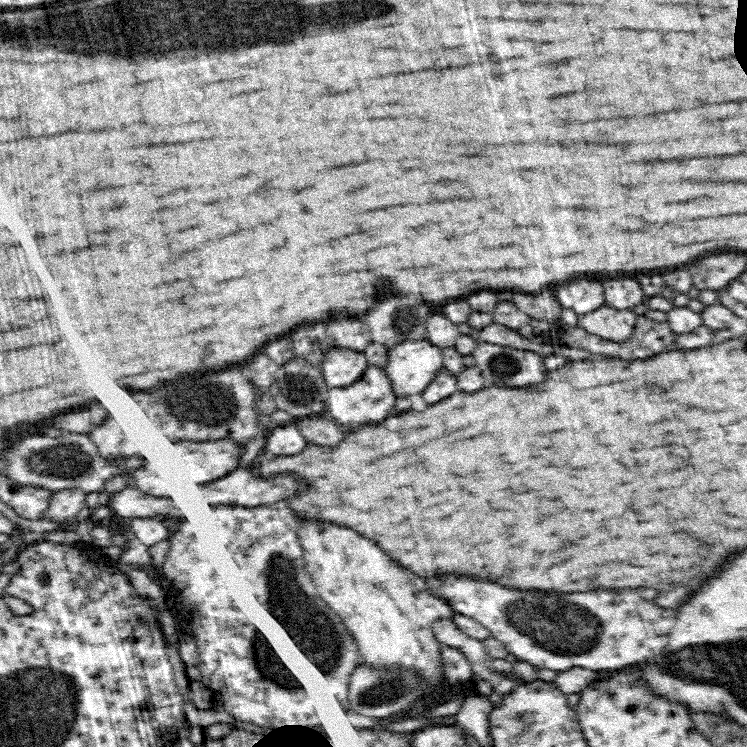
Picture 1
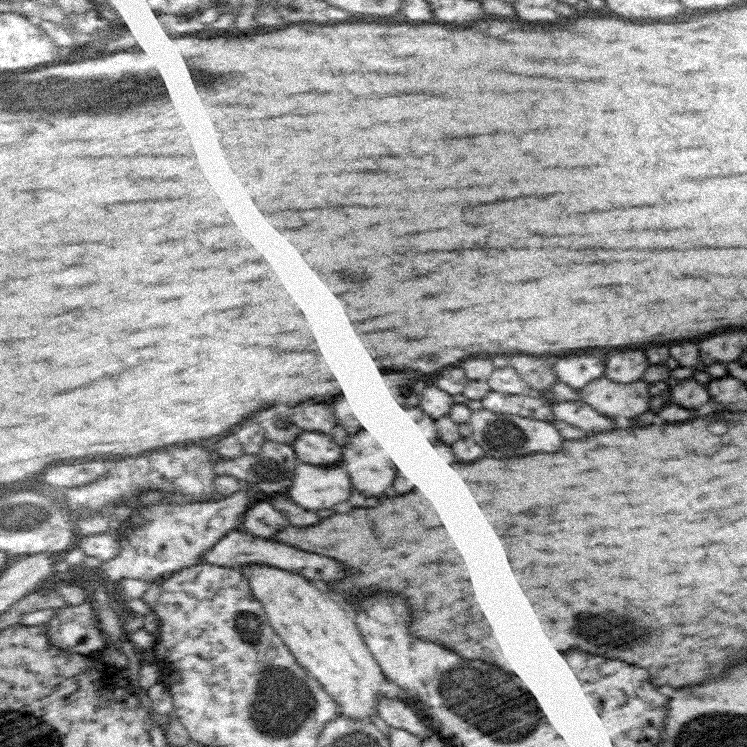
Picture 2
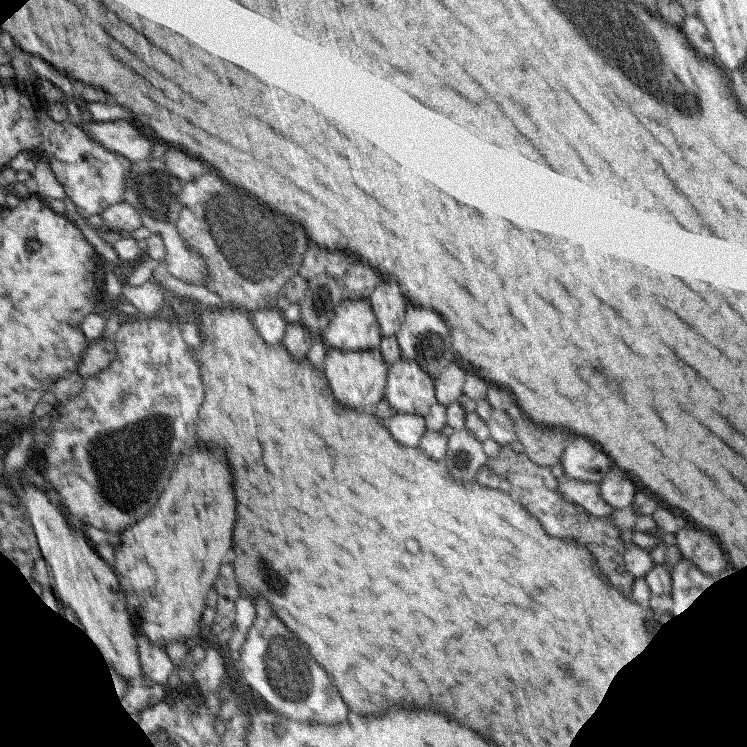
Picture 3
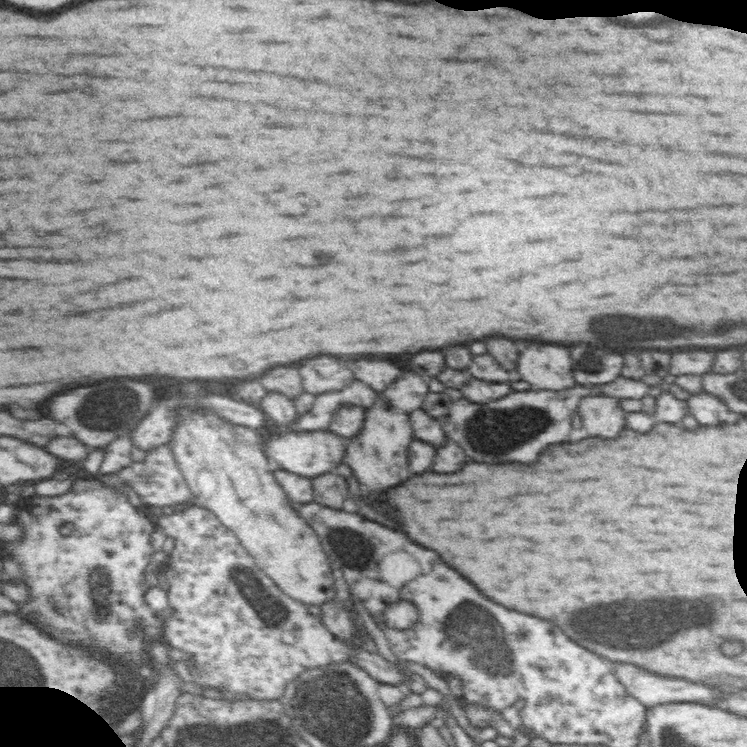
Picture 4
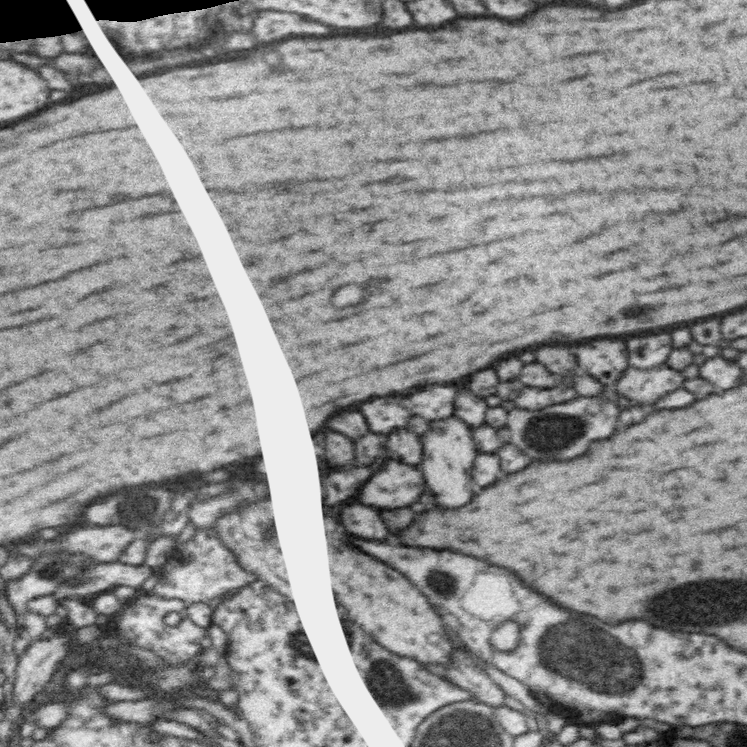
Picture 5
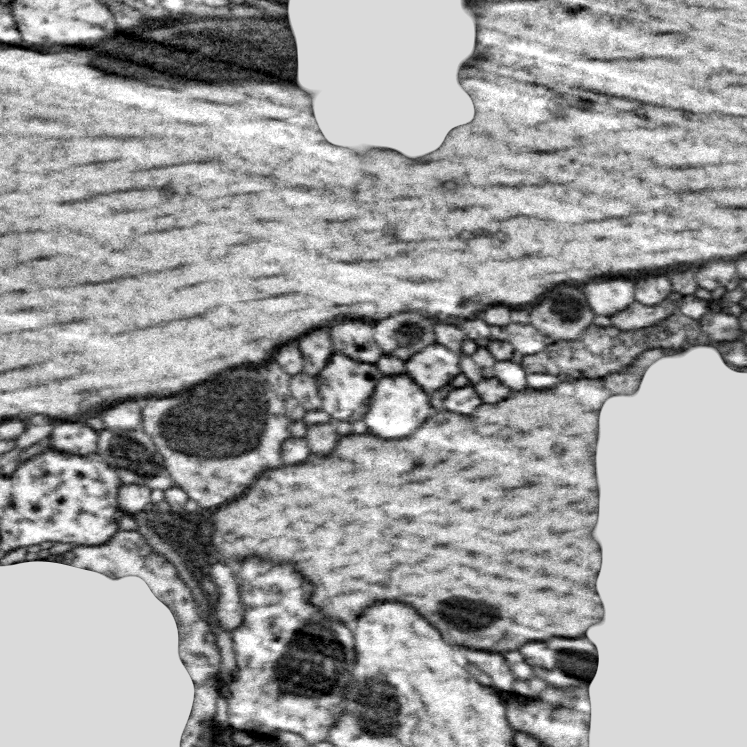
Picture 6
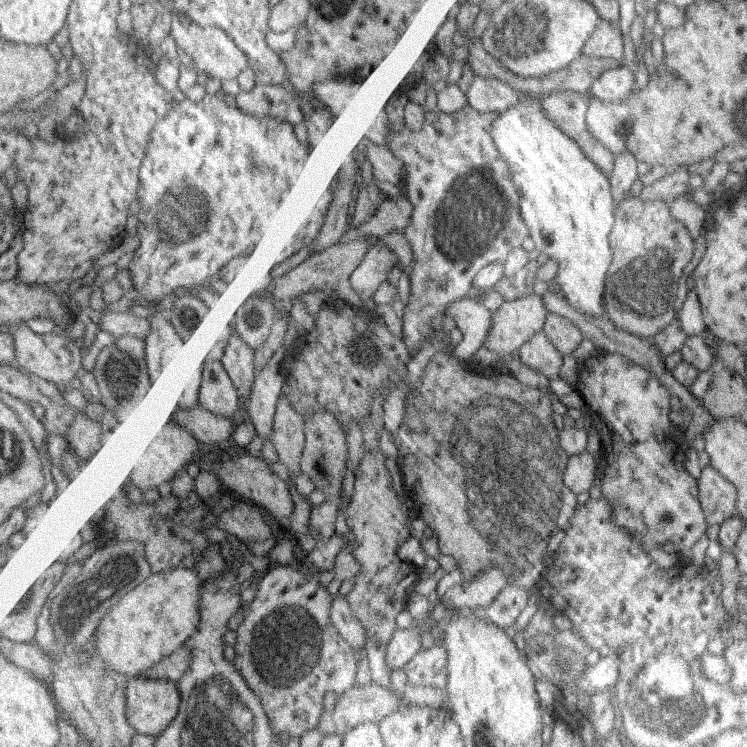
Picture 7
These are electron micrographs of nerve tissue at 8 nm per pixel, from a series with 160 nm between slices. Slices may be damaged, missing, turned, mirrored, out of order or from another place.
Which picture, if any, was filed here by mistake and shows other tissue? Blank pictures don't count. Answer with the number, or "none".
7

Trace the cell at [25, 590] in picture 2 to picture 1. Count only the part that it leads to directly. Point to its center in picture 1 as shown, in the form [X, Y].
[63, 505]

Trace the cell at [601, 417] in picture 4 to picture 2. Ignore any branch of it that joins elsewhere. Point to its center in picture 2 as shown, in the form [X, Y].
[612, 401]

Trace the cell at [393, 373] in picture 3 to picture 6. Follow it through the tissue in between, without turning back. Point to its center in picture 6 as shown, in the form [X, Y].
[432, 370]

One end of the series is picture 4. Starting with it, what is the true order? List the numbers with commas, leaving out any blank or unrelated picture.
4, 5, 2, 1, 3, 6

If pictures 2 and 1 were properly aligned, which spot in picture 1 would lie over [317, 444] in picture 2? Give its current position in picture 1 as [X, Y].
[349, 364]

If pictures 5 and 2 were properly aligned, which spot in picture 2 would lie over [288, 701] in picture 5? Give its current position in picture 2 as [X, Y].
[219, 679]

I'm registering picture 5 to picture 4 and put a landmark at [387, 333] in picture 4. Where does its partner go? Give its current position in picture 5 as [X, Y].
[430, 361]

